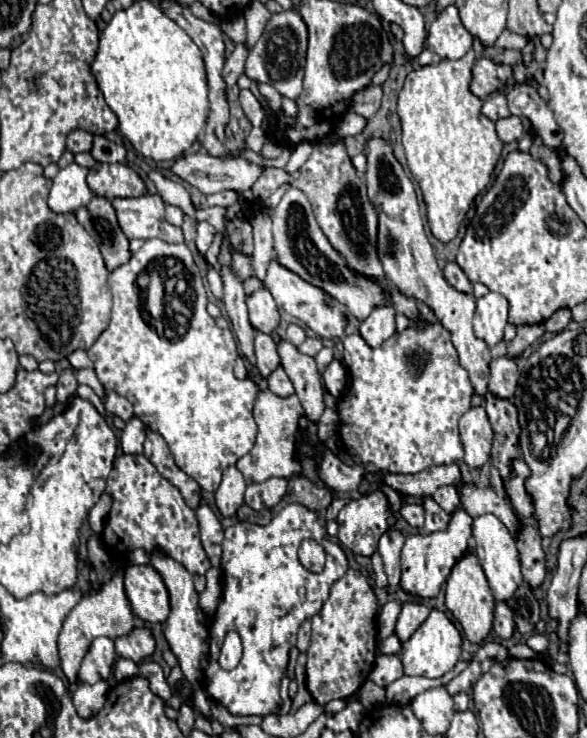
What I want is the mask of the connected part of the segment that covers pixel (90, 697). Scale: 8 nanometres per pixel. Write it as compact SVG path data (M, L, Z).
M98 681L94 685L78 683L78 689L74 691L72 701L74 701L74 707L80 713L80 717L96 715L102 709L104 701L106 701L108 689L110 689L108 681Z

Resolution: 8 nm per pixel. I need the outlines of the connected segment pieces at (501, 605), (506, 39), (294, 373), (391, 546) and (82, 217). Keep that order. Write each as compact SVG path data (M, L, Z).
M496 601L494 609L494 631L502 637L508 639L514 631L514 621L512 621L512 611L504 601Z
M506 29L506 31L498 37L496 47L502 47L502 49L522 49L522 47L524 47L524 37Z
M282 339L278 341L278 355L282 361L282 367L286 369L296 395L300 397L300 403L306 411L306 417L310 421L318 421L324 411L324 387L320 373L316 369L316 361L310 355L302 355L290 341Z
M398 529L386 531L378 541L378 553L384 559L384 569L388 575L390 591L396 591L400 585L400 549L404 545L404 535Z
M92 197L92 201L86 207L80 207L76 211L76 219L100 245L108 271L112 271L112 269L116 269L116 265L122 265L124 261L128 261L128 257L130 257L128 239L124 237L122 229L118 227L114 207L108 199Z

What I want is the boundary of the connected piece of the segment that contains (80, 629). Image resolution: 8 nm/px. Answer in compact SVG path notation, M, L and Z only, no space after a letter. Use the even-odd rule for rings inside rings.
M118 569L116 575L94 595L84 597L82 601L78 601L78 605L68 613L60 637L58 637L58 653L60 653L60 667L66 673L66 677L70 681L76 681L76 669L80 667L80 661L84 657L84 653L88 651L88 645L104 635L110 639L116 639L120 635L130 633L134 627L134 613L130 609L130 601L126 597L124 591L124 569Z

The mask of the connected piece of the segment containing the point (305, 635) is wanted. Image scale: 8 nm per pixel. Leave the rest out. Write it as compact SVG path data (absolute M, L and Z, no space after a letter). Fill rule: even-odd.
M306 620L301 624L297 633L296 647L301 653L307 651L311 639L311 633L311 622L310 620Z

